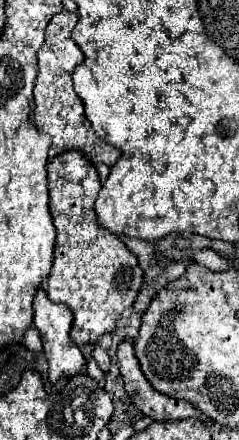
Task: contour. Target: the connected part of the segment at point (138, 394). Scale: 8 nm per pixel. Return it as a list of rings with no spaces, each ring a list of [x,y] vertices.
[[[126,338],[118,344],[118,368],[124,378],[126,394],[130,396],[130,400],[142,414],[154,420],[160,420],[160,422],[162,420],[184,420],[184,418],[206,420],[206,416],[200,414],[200,410],[196,410],[194,406],[190,406],[190,402],[168,398],[146,382],[138,366],[138,360],[134,356],[132,338]]]

